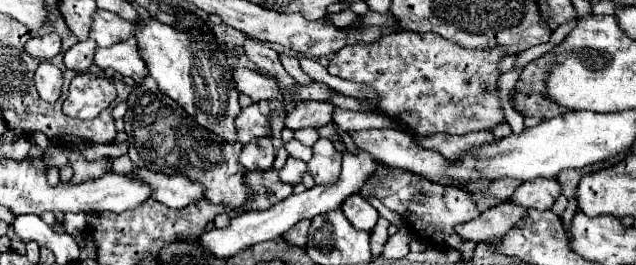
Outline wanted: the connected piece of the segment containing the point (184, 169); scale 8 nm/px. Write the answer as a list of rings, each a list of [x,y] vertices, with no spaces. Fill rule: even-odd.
[[[146,76],[140,86],[132,88],[126,102],[128,112],[124,122],[128,142],[132,144],[128,154],[134,166],[144,166],[152,172],[188,176],[192,182],[200,182],[204,186],[204,196],[210,202],[222,202],[228,216],[240,214],[240,206],[246,200],[246,186],[242,182],[244,168],[238,160],[242,144],[236,142],[232,146],[210,130],[198,126],[194,118],[190,118],[182,106],[178,106],[178,102],[158,90],[158,84],[150,76]]]

